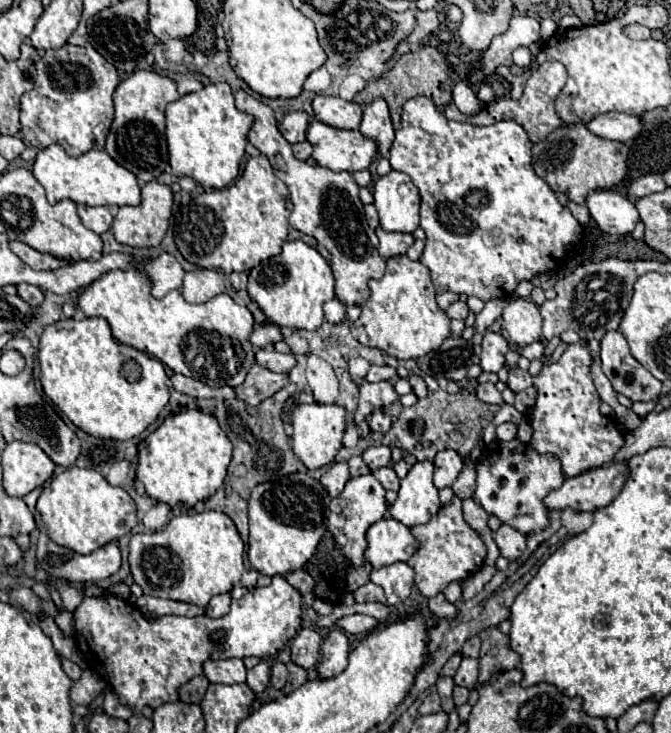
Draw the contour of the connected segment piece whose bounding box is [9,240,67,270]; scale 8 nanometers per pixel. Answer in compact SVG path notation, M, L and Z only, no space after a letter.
M19 240L11 242L9 248L13 250L13 254L17 254L33 270L55 270L55 268L61 268L61 266L67 264L65 260L59 260L59 258L55 258L51 254L41 254L41 252L33 250L31 246L19 242Z

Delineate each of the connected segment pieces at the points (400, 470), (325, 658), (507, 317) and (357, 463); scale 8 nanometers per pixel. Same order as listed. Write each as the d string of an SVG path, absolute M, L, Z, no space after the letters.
M405 456L401 462L393 464L393 470L397 472L397 476L399 476L399 478L405 478L405 474L411 470L411 466L413 466L415 462L417 462L417 460L415 460L415 456Z
M329 634L321 646L321 662L317 664L317 678L335 678L347 666L349 642L345 634Z
M515 298L503 310L503 328L517 346L527 346L541 338L541 314L533 300Z
M351 456L347 460L347 466L349 466L349 474L355 478L355 476L363 476L363 474L369 474L371 470L365 466L363 458L361 456Z

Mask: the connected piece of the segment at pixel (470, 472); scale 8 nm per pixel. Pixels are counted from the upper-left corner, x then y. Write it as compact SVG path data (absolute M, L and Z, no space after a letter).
M465 458L463 472L461 472L461 476L457 478L457 482L451 488L453 488L455 496L459 496L461 500L473 496L473 492L475 492L475 466L473 466L473 462L469 458Z

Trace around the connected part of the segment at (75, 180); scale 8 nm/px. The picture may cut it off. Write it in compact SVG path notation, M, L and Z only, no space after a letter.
M51 144L37 152L33 162L33 174L47 192L47 200L57 204L59 200L73 200L87 206L137 206L141 202L141 190L137 178L119 166L105 150L89 150L79 158L69 156L59 144Z

